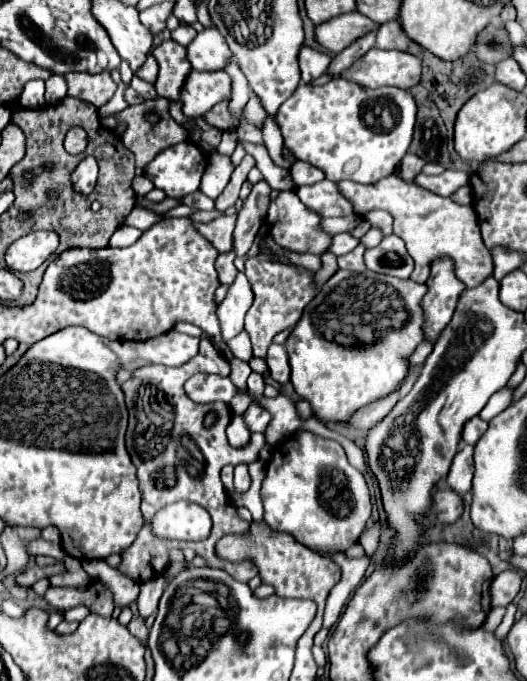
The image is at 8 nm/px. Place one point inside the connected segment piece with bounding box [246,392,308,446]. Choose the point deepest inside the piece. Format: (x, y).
(285, 421)

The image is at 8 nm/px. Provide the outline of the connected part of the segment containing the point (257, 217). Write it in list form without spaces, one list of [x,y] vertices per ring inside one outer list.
[[[266,180],[258,182],[248,200],[244,202],[242,210],[238,212],[238,222],[236,222],[236,230],[234,230],[234,252],[236,256],[242,256],[250,250],[250,246],[256,240],[256,232],[262,224],[262,218],[266,216],[268,204],[270,204],[270,186]]]

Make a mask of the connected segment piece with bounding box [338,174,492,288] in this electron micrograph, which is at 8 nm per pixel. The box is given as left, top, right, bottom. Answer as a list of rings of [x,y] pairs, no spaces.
[[[392,174],[370,186],[338,182],[338,190],[354,206],[358,216],[366,216],[372,210],[386,210],[392,214],[394,234],[406,242],[406,250],[416,264],[410,276],[414,282],[425,283],[430,278],[430,264],[436,258],[452,258],[456,278],[462,280],[468,288],[484,282],[492,274],[492,258],[488,248],[484,248],[478,214],[472,206],[460,206],[450,198],[442,198],[430,190],[420,188],[418,184],[402,180],[398,174]]]

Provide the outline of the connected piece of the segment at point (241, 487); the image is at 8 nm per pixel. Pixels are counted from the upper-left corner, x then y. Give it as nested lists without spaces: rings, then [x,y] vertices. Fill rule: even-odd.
[[[238,464],[234,470],[234,490],[246,492],[250,488],[250,474],[248,474],[248,466],[246,464]]]

